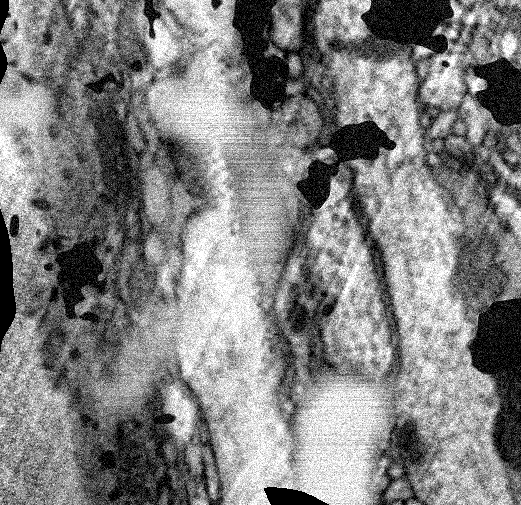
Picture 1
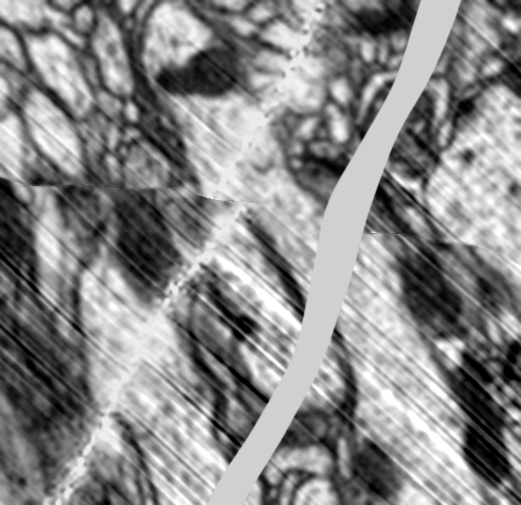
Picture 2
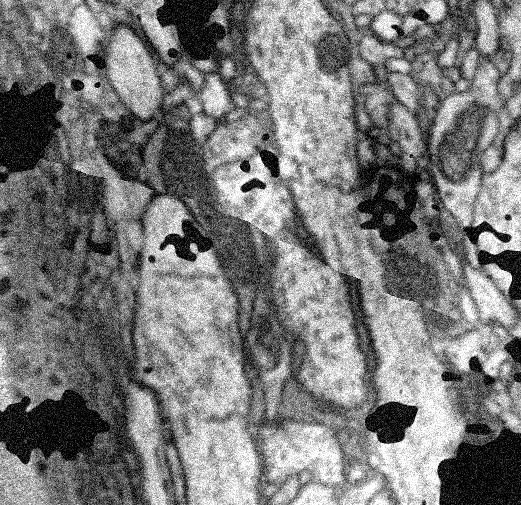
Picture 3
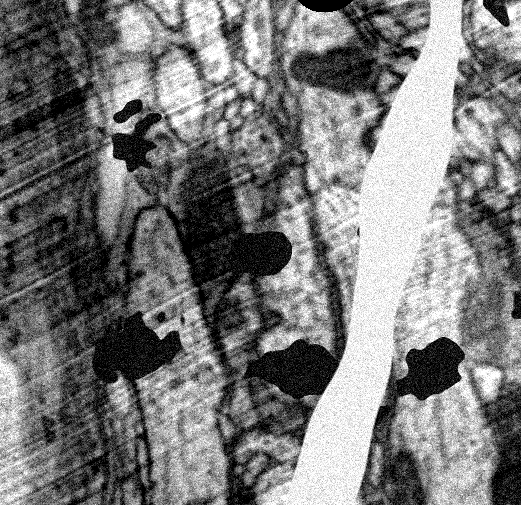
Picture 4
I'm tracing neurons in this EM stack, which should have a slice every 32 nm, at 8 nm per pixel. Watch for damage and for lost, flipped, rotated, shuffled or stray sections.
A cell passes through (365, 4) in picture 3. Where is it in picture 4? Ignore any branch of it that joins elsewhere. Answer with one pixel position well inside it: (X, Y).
(414, 20)

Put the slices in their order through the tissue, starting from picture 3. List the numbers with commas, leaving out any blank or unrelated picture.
3, 1, 2, 4

